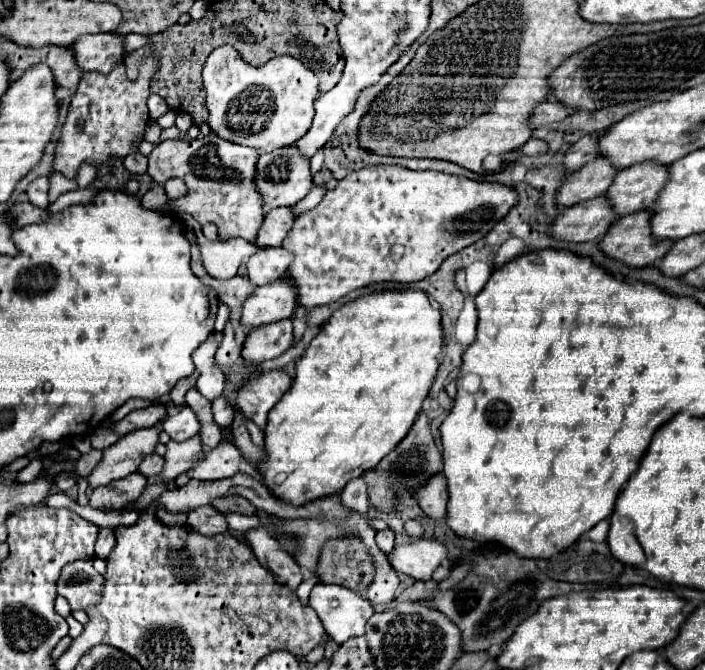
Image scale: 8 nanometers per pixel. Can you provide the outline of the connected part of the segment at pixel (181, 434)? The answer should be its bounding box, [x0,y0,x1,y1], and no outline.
[162,407,200,441]

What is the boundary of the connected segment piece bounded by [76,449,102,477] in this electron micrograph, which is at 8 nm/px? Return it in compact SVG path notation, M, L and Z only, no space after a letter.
M92 449L90 453L86 453L86 455L82 455L82 457L78 459L78 463L76 463L76 473L82 475L82 477L90 475L90 471L94 469L94 465L96 465L100 459L102 459L102 451Z

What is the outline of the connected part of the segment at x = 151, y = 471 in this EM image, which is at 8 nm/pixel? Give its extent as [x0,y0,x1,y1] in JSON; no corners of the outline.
[138,453,164,479]

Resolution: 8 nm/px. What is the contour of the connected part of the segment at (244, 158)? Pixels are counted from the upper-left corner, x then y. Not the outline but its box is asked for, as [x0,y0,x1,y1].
[148,135,264,241]

